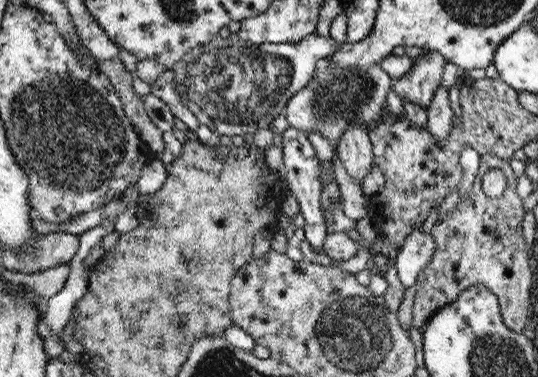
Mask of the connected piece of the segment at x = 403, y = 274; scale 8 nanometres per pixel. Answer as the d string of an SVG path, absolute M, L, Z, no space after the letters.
M421 224L413 227L411 235L405 237L395 257L398 279L405 290L417 282L419 272L433 259L435 248L435 239L423 230Z

